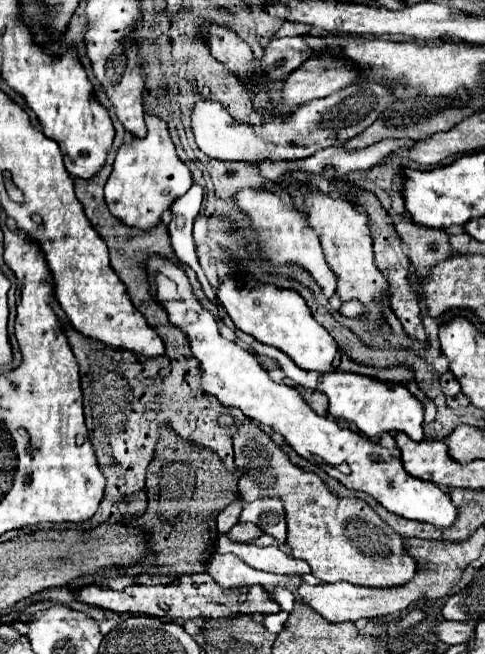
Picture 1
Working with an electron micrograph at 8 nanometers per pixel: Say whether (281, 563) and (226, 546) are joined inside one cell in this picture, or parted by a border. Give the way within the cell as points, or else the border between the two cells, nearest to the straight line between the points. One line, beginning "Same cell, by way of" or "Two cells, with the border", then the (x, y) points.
Same cell, by way of (254, 559)

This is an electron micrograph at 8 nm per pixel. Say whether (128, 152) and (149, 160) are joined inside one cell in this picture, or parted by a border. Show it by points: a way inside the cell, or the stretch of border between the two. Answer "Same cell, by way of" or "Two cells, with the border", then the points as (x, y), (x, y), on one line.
Same cell, by way of (143, 147)

